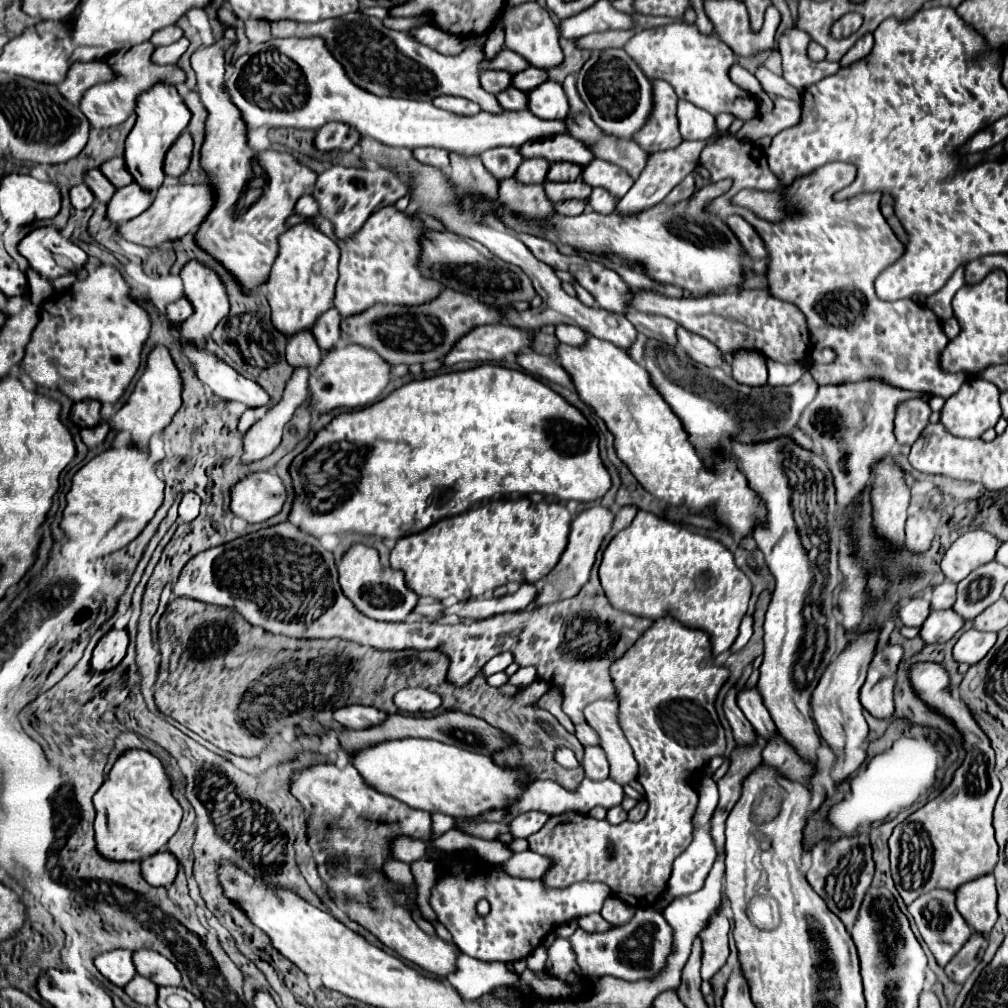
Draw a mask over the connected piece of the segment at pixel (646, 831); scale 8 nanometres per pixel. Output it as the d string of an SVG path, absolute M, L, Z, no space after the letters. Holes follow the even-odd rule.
M672 616L658 618L652 628L648 628L636 644L612 664L614 686L620 696L620 726L624 730L626 740L634 750L634 758L638 762L638 782L644 786L648 812L640 822L624 822L618 826L610 826L606 820L594 820L590 816L578 812L564 812L560 816L550 816L548 822L536 832L530 834L528 850L548 856L554 868L544 874L544 882L552 888L566 888L568 884L580 880L604 882L610 886L614 896L624 900L626 904L640 908L652 906L656 898L666 890L672 862L688 848L692 842L692 814L698 804L696 794L696 774L708 764L712 756L724 756L726 738L724 728L718 720L714 702L728 680L730 670L726 666L714 666L710 636L704 630L694 630L680 624ZM612 842L614 852L606 854L606 844Z

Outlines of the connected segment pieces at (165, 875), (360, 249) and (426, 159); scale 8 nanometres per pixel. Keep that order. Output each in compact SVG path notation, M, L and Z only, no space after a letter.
M160 850L142 862L142 876L150 886L170 886L178 872L178 860L168 852Z
M388 206L374 212L352 240L344 240L344 244L340 244L340 240L336 242L340 248L340 260L334 308L340 316L358 314L376 302L418 306L438 296L440 284L422 278L418 270L418 236L422 230L424 226L414 222L406 212L398 212Z
M416 148L412 150L412 156L420 160L422 164L430 164L434 168L446 168L448 166L448 152L440 148Z

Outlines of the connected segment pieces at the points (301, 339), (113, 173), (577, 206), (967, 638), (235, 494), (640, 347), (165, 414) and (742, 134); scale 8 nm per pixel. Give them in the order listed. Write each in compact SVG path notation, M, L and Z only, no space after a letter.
M300 332L288 340L286 362L292 368L316 368L320 364L322 352L310 332Z
M112 158L108 162L104 162L100 166L102 174L116 186L116 188L124 188L128 184L132 184L132 174L128 172L128 168L124 168L124 158Z
M564 200L564 202L558 202L554 204L556 212L558 214L564 214L564 216L580 216L588 206L588 200Z
M970 628L956 642L954 658L958 662L976 664L976 662L980 662L990 652L990 648L994 644L996 644L996 632L980 632L976 628Z
M254 472L232 488L232 512L248 524L266 522L286 502L286 490L278 474Z
M636 336L632 348L628 348L628 354L630 354L632 360L644 362L644 360L642 360L642 356L644 356L644 344L646 344L646 338L644 338L644 336Z
M156 346L148 354L146 370L140 376L128 402L110 418L110 422L108 422L110 430L128 432L130 444L136 448L144 448L156 432L162 432L170 424L172 416L176 414L176 410L182 404L180 394L182 394L182 380L180 380L180 374L178 374L172 358L170 358L170 352L164 346Z
M776 98L774 110L770 114L748 120L746 126L734 136L738 136L740 140L746 138L750 142L756 142L758 138L764 138L764 136L776 136L776 132L796 126L798 122L800 122L800 104L788 98Z

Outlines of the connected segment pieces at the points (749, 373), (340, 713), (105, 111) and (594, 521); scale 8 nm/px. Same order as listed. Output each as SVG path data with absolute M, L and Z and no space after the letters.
M754 350L738 352L738 356L734 356L734 360L730 362L730 368L732 368L732 376L748 386L764 384L766 376L768 376L762 354L754 352Z
M344 706L334 710L334 720L340 722L344 728L364 730L376 726L386 720L386 712L380 712L374 706Z
M142 42L126 52L109 57L106 61L112 67L112 72L116 72L116 76L112 80L94 84L92 88L88 88L80 100L80 110L84 112L84 116L88 118L92 128L112 128L122 124L132 112L134 112L134 104L136 104L136 96L144 90L148 90L152 84L162 82L162 80L170 80L176 86L184 84L186 74L178 68L178 66L158 66L150 60L154 52L154 46L150 42Z
M602 506L588 508L574 518L568 548L566 548L564 556L560 558L560 564L556 564L556 568L540 582L540 592L534 600L534 606L544 606L544 604L552 604L552 602L576 596L576 592L588 582L592 564L596 560L596 552L598 552L604 536L610 532L612 522L614 522L614 514L608 508L602 508Z

